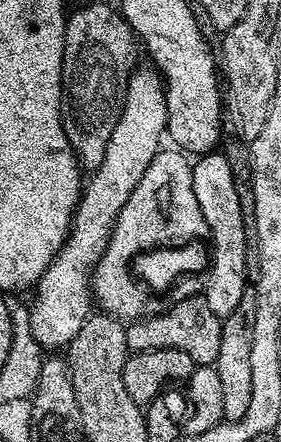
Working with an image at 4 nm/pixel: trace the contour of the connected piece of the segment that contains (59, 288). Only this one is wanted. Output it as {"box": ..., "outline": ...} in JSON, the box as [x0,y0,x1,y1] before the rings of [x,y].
{"box":[28,67,168,350],"outline":[[[133,67],[128,77],[118,126],[114,126],[114,134],[110,134],[110,142],[106,142],[106,158],[102,158],[102,166],[91,173],[92,181],[83,185],[68,237],[31,293],[32,304],[28,308],[30,330],[44,350],[67,349],[68,343],[88,321],[94,308],[92,282],[96,264],[104,257],[122,206],[126,206],[130,194],[134,194],[134,186],[138,186],[142,174],[146,174],[146,166],[150,166],[157,152],[161,151],[160,139],[165,139],[168,131],[164,77],[155,67],[140,67]]]}

